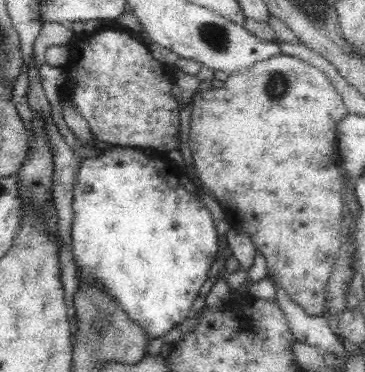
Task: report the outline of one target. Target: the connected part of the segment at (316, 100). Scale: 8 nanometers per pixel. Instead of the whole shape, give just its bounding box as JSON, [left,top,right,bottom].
[190,54,348,317]

